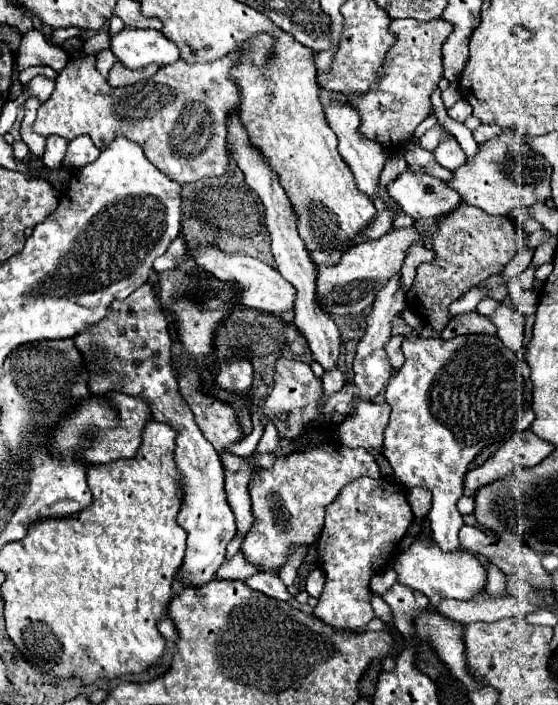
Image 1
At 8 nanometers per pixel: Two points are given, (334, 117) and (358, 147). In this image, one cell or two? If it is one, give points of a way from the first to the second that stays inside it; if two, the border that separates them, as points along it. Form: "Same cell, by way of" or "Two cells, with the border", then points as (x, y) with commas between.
Same cell, by way of (348, 133)

